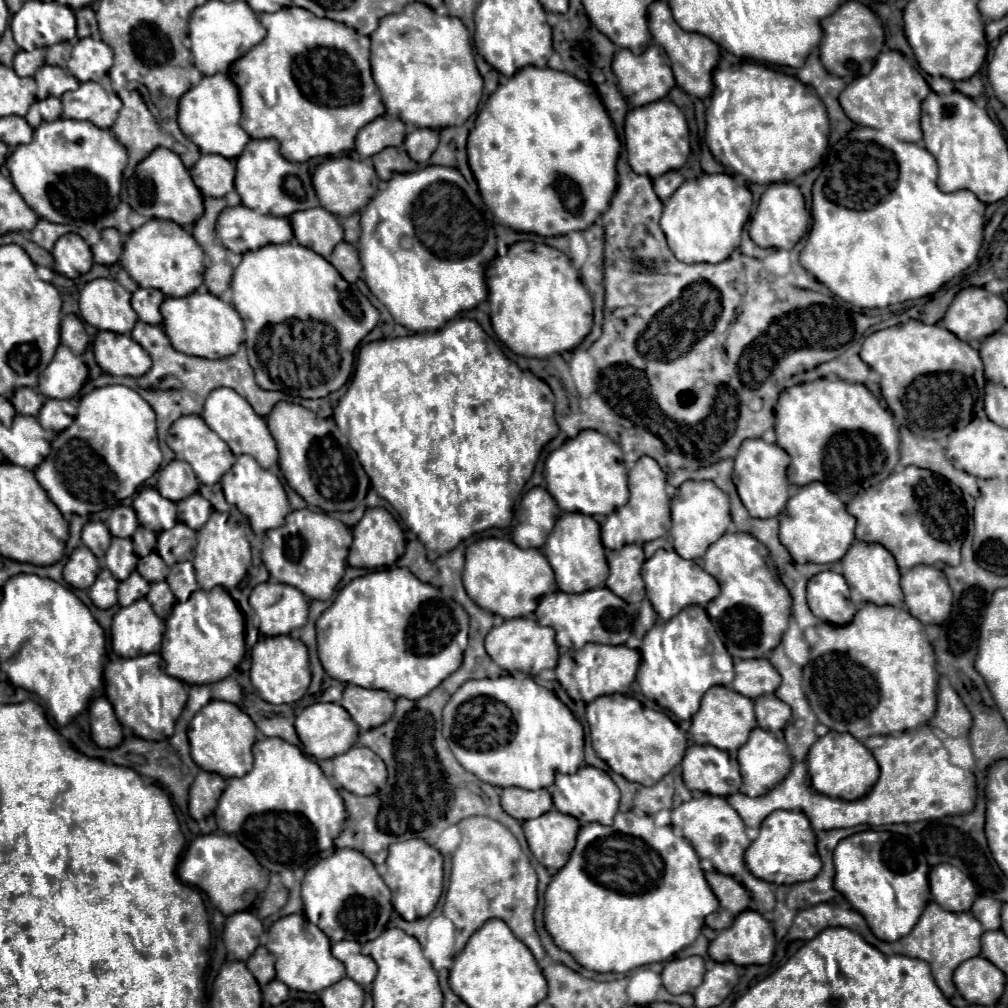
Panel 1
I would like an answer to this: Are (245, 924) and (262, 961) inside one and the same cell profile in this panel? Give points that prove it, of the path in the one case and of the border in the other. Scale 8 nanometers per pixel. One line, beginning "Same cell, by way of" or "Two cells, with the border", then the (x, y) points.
Two cells, with the border (246, 963), (248, 961), (248, 958), (254, 953), (254, 950), (256, 950), (256, 948), (261, 943)

